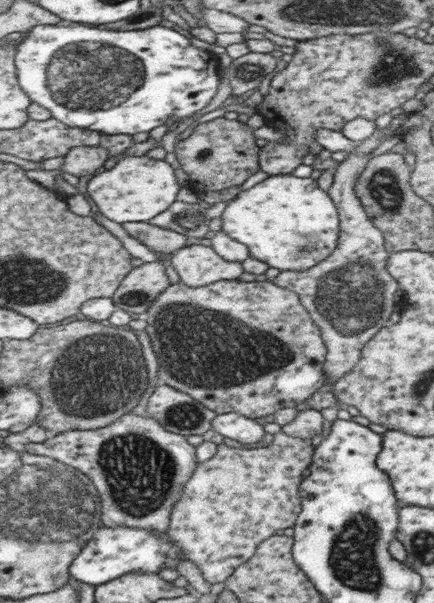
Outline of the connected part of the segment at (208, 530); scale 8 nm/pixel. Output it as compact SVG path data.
M279 432L272 434L272 441L259 448L228 448L223 443L217 444L209 463L197 465L181 493L177 511L171 515L166 534L180 548L183 558L195 563L207 583L219 583L231 577L233 570L247 562L261 542L275 535L277 529L293 525L297 514L301 513L300 487L305 475L309 475L313 450L311 439L297 439Z

